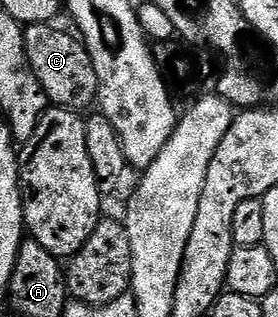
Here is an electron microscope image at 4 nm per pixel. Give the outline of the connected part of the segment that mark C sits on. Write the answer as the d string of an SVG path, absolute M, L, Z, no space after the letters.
M29 23L24 27L26 57L34 69L34 77L38 77L46 93L49 104L83 112L84 107L91 103L93 106L97 102L100 93L98 73L94 73L94 61L90 61L90 53L84 48L83 42L71 30L63 31L56 26L52 23Z

